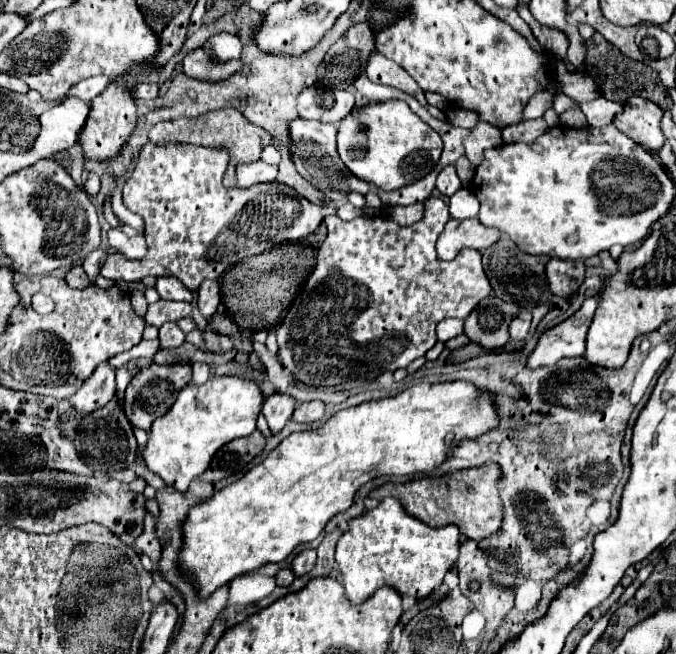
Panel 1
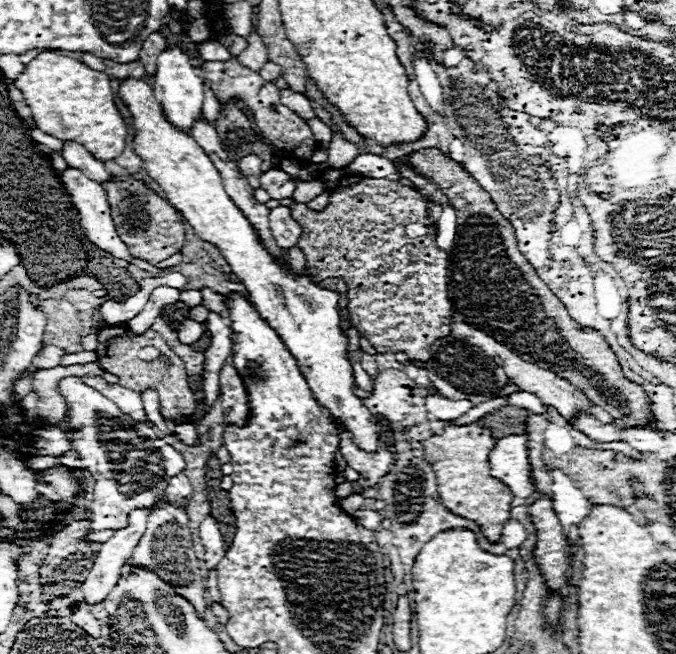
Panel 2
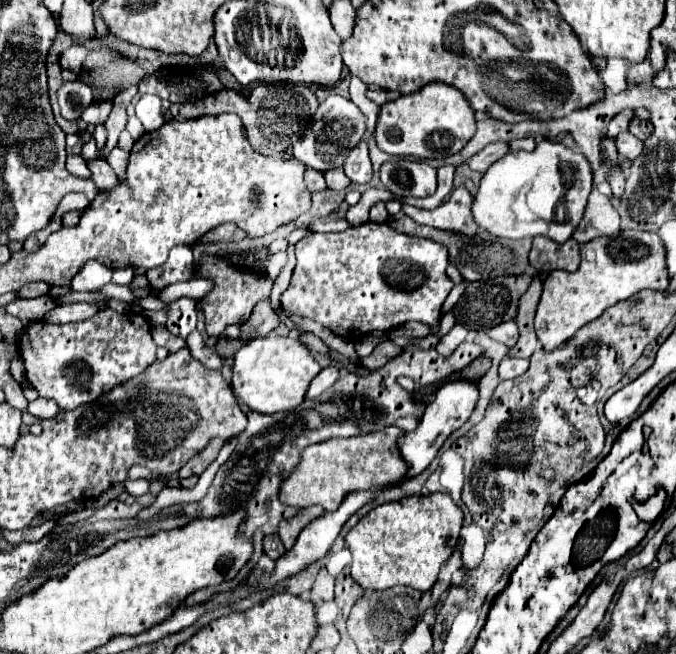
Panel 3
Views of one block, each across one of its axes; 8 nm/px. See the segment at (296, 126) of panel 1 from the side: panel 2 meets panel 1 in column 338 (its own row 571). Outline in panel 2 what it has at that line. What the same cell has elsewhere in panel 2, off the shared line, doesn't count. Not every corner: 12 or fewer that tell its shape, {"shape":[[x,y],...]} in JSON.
{"shape":[[166,504],[148,518],[132,564],[156,568],[206,610],[188,516]]}

